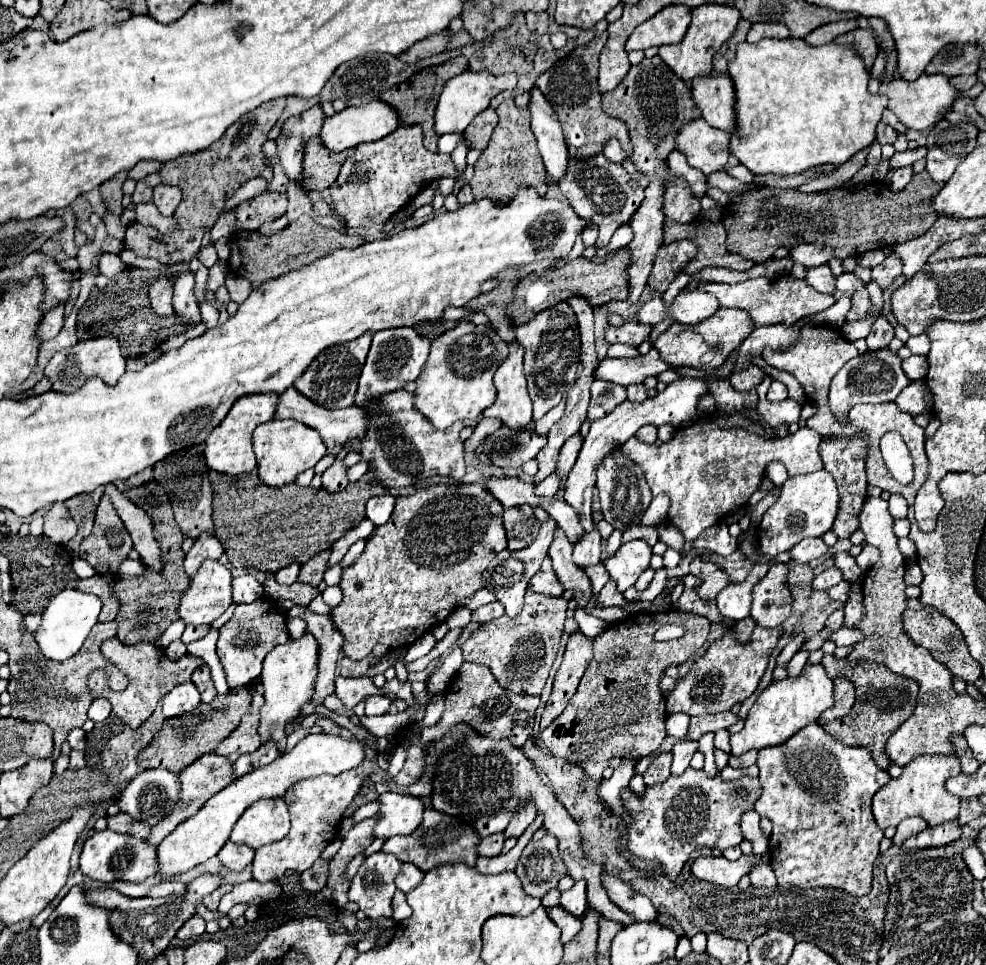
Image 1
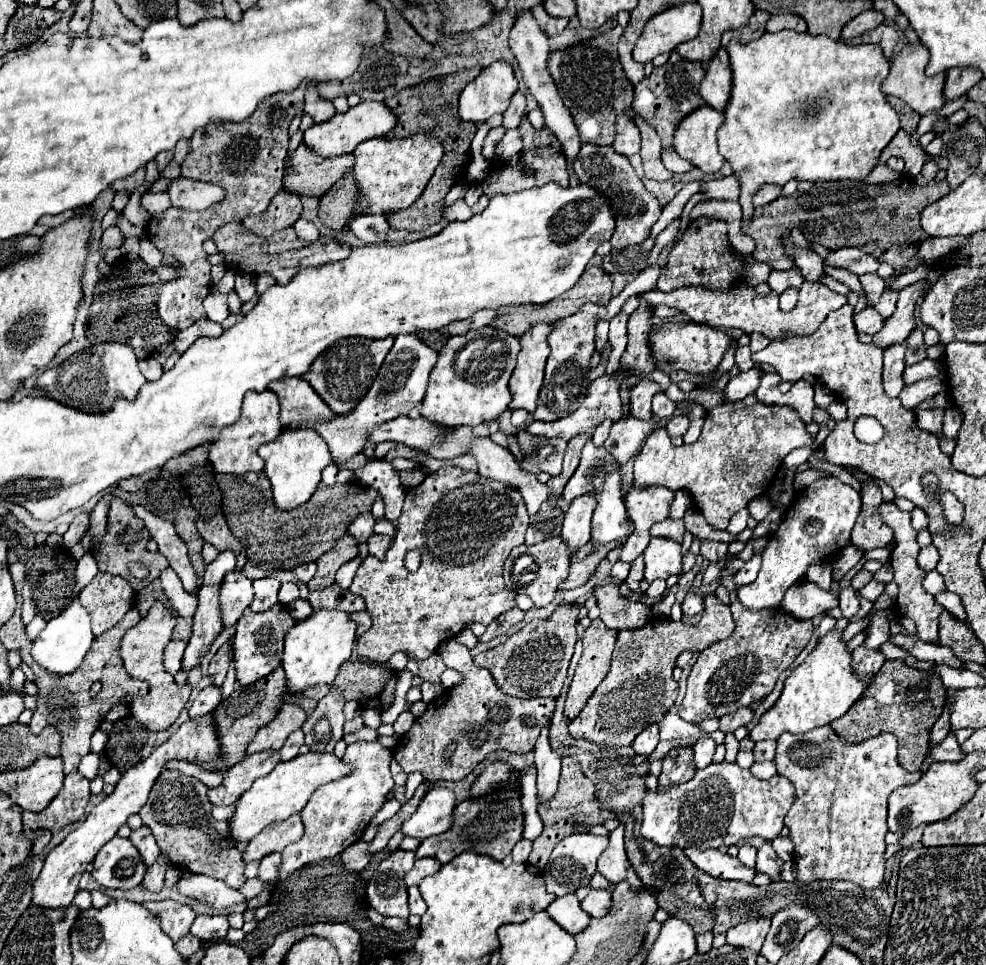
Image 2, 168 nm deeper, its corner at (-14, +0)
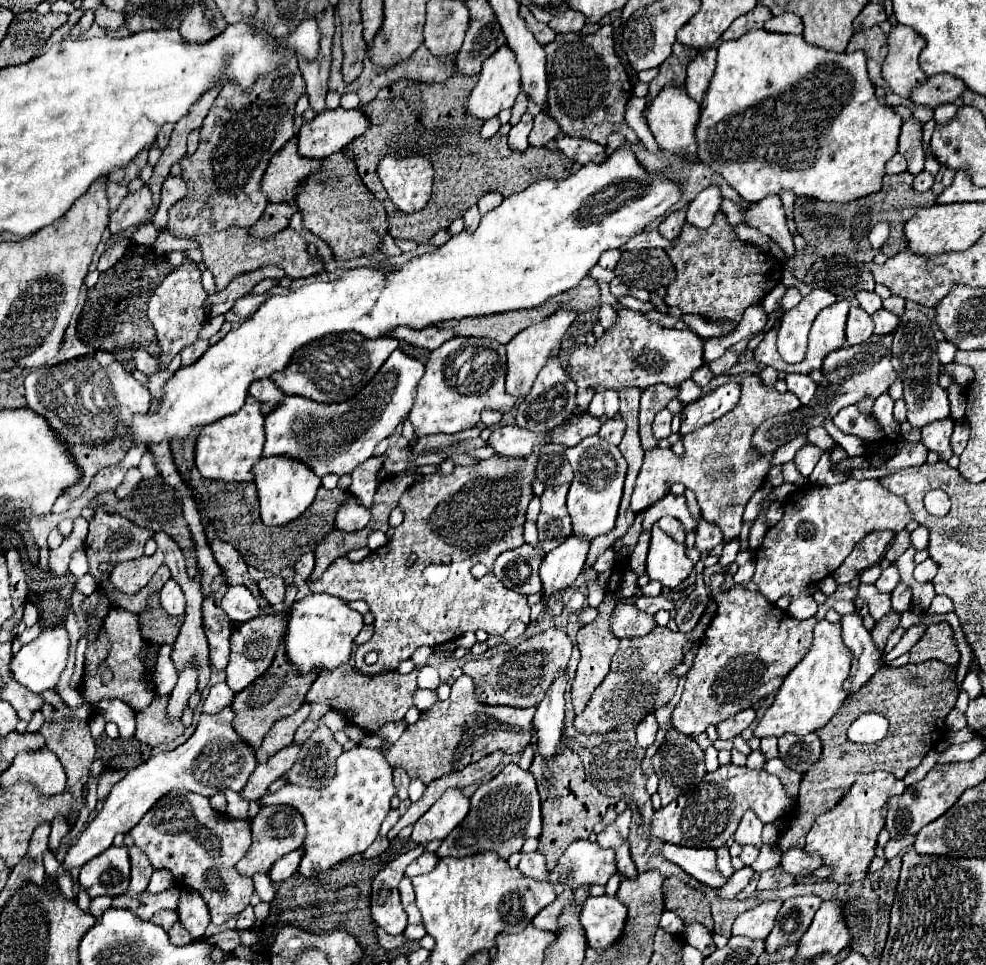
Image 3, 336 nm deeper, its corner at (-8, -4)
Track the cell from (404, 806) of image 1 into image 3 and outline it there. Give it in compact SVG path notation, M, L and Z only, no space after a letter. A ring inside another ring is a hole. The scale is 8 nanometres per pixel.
M449 788L413 826L411 840L415 844L427 844L431 840L443 840L469 812L469 798L457 788Z

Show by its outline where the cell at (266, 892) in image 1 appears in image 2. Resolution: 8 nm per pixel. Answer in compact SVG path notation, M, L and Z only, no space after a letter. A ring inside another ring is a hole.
M201 874L181 876L179 892L197 902L205 902L211 908L227 908L246 901L239 890L233 890L225 882Z

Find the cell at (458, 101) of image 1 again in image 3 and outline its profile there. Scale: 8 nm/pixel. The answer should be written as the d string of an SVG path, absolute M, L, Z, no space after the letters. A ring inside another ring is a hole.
M507 46L499 48L489 60L483 62L479 82L467 98L467 114L489 120L501 110L511 108L521 92L521 76L515 56Z

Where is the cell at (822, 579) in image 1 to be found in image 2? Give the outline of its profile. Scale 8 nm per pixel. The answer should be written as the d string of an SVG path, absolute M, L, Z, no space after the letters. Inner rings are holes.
M845 588L845 590L839 592L839 608L841 608L841 612L847 620L857 614L859 600L857 600L857 594L855 594L853 588Z

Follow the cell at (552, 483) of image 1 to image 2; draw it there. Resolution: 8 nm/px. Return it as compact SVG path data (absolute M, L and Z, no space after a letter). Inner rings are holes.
M589 440L583 446L581 452L581 464L575 470L575 474L571 476L571 480L567 482L565 490L563 490L563 498L575 500L577 496L583 494L593 494L597 498L597 508L593 514L593 542L595 544L609 544L613 540L619 538L627 538L627 510L623 504L623 492L621 492L621 466L617 464L617 460L607 452L605 446L595 446L593 440Z

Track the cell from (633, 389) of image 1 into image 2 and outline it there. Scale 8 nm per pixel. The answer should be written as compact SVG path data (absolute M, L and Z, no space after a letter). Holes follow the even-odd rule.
M655 394L655 398L653 398L653 414L655 416L659 416L659 418L667 418L667 420L671 420L671 416L675 414L675 410L677 410L677 406L665 396L665 394Z

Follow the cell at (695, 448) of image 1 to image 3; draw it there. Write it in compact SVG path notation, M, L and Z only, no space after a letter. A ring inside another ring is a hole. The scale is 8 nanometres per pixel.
M755 374L743 378L741 390L741 400L729 414L685 436L685 454L681 458L673 454L671 448L661 446L655 446L645 452L645 460L631 496L633 512L641 512L641 508L647 508L647 504L653 504L661 496L665 496L669 486L681 482L685 484L685 488L695 492L703 512L703 520L719 526L725 540L731 540L739 534L745 504L763 486L775 454L757 452L751 442L753 434L765 420L775 418L779 414L789 414L801 406L791 392L779 394L777 390L767 390Z

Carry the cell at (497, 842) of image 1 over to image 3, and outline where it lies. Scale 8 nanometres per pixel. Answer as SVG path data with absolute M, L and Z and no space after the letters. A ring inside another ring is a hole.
M521 852L521 862L519 870L525 876L537 878L537 880L547 880L547 870L545 870L545 858L539 852Z

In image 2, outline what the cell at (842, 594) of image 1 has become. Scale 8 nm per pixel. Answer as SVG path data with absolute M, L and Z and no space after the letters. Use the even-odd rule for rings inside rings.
M871 580L865 588L861 588L861 596L873 602L883 590L885 590L885 584L883 584L883 582L875 582L875 580Z

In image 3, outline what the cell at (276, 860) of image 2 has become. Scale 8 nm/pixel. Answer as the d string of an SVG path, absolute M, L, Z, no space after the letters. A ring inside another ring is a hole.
M293 850L293 852L281 856L279 860L275 860L275 864L267 872L267 876L271 878L271 882L283 882L283 880L287 880L297 870L299 856L301 856L299 850Z

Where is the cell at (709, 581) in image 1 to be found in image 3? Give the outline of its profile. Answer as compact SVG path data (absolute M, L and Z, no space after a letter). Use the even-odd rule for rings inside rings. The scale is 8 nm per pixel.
M701 520L699 530L697 530L697 538L695 538L695 548L699 552L711 552L719 544L723 544L721 530L719 528L713 528L713 524Z

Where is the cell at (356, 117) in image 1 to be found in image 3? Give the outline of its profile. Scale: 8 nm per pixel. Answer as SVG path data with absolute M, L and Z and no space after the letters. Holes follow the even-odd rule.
M361 108L325 110L311 122L303 124L299 138L299 154L305 158L327 158L341 152L351 140L363 136L369 128L369 120Z

